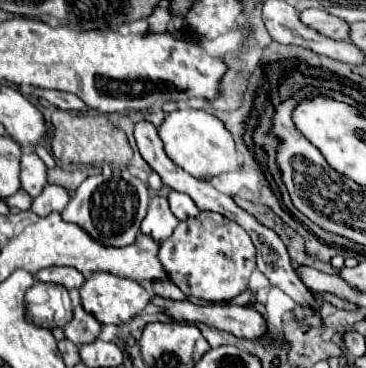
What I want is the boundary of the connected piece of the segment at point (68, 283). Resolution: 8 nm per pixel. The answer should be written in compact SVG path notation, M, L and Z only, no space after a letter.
M53 266L53 268L39 270L37 272L37 280L51 282L51 284L61 284L67 290L81 288L83 282L85 282L83 274L79 270L75 270L75 268L69 268L69 266Z

